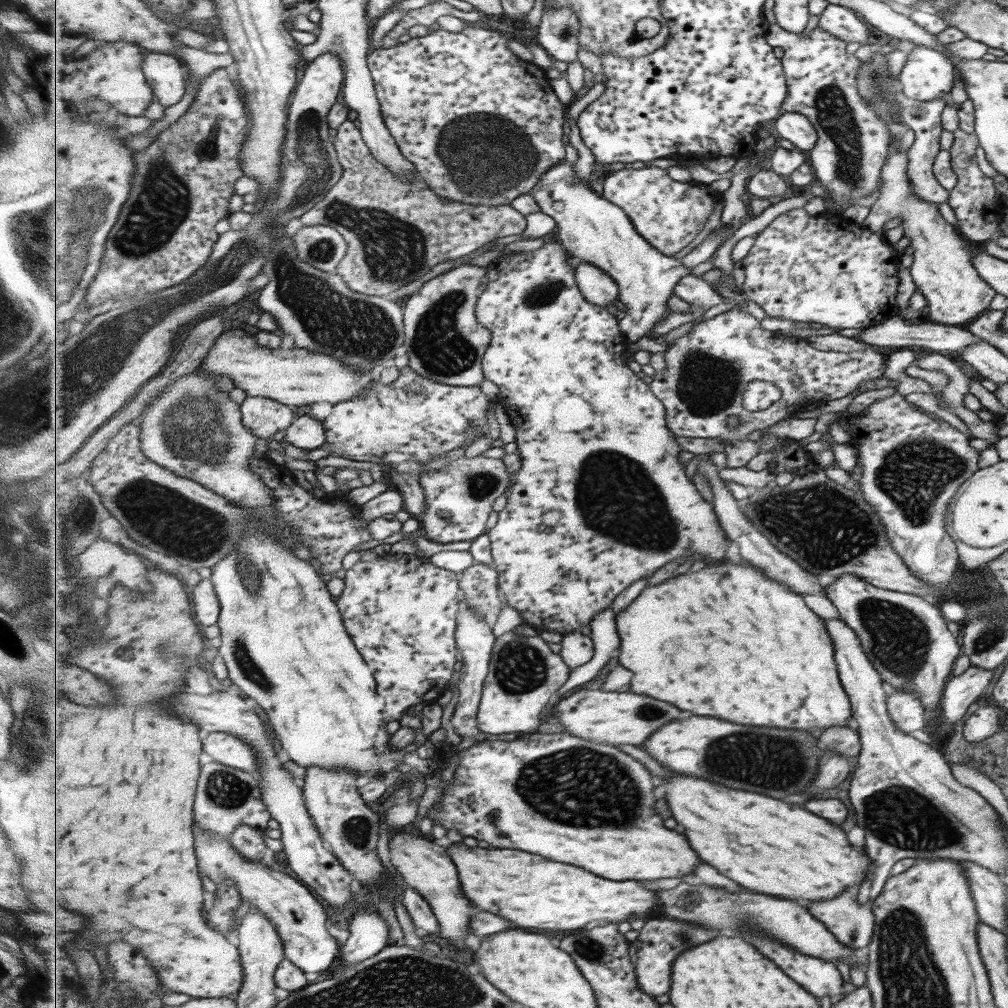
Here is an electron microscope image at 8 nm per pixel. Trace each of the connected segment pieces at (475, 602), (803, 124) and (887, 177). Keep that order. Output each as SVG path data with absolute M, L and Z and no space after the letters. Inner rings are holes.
M477 562L459 575L463 603L493 628L505 607L498 580L498 570L494 566Z
M784 111L774 123L781 138L789 140L798 150L811 151L818 140L816 130L804 114Z
M889 142L888 154L884 158L883 166L880 168L879 185L880 192L873 204L869 204L869 212L862 225L867 230L881 228L881 225L893 218L901 220L901 228L905 238L908 238L909 244L913 248L911 252L912 263L908 268L911 280L916 286L916 290L921 293L926 300L927 316L934 323L943 323L947 325L965 326L971 322L981 312L986 311L989 301L996 292L977 274L972 265L972 249L979 249L980 246L970 243L963 238L956 230L955 226L949 225L939 213L937 205L932 202L922 201L917 198L911 190L909 179L906 177L907 155L906 152L897 150L898 142Z

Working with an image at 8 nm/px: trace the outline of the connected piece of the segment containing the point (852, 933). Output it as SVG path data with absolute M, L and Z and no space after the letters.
M845 894L841 898L829 900L829 902L813 902L813 918L825 924L825 928L833 938L849 948L863 948L868 946L872 928L874 925L874 914L869 904L855 904L855 900Z

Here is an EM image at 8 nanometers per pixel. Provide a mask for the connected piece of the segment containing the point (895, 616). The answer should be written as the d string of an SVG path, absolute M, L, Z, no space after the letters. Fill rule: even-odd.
M842 574L835 576L831 585L824 588L826 597L831 601L847 626L854 630L864 646L865 654L871 660L872 665L880 674L886 688L894 690L906 690L918 694L918 699L924 708L924 726L929 727L938 722L940 712L940 698L944 684L950 677L953 661L961 654L960 646L955 640L956 634L949 632L945 626L946 620L934 604L922 600L920 596L909 593L900 593L892 590L883 590L871 586L868 582L857 578L854 574Z

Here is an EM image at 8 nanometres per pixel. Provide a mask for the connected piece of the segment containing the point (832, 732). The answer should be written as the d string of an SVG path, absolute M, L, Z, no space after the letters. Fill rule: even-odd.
M852 723L845 726L830 726L830 728L824 729L822 733L815 739L816 748L821 750L821 754L825 750L832 750L841 756L857 757L858 752L860 751L860 740Z

